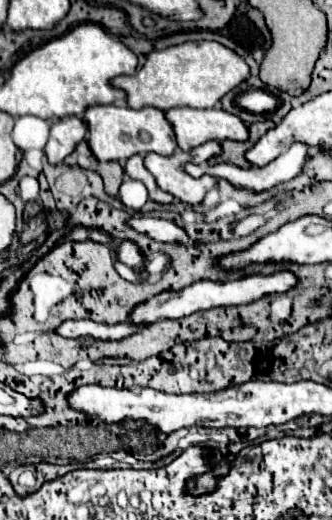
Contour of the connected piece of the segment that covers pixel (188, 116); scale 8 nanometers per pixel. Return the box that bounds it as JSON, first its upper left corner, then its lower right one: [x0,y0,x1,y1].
[165,108,249,150]

